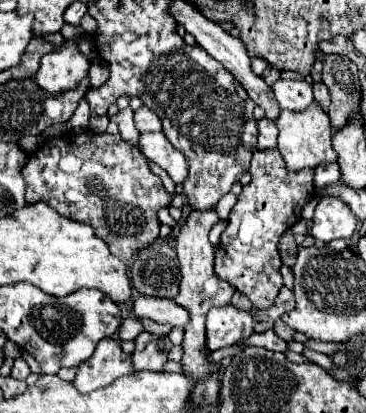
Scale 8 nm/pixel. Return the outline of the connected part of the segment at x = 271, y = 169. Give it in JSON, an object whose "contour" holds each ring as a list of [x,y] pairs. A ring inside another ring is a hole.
{"contour":[[[267,149],[267,151],[255,151],[251,159],[251,183],[243,187],[235,207],[231,209],[231,215],[227,219],[227,227],[221,235],[221,241],[215,249],[215,273],[231,283],[239,293],[243,293],[255,309],[269,309],[279,295],[279,289],[283,287],[281,279],[281,257],[279,257],[279,239],[281,235],[291,229],[299,219],[303,205],[313,197],[313,171],[305,169],[305,173],[293,173],[285,167],[283,157],[279,149]]]}

